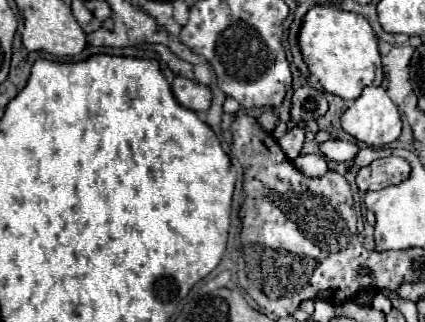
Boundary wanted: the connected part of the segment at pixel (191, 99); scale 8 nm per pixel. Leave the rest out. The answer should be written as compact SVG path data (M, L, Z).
M177 76L171 84L175 98L179 104L183 104L189 110L195 112L207 112L211 106L211 90L195 80L189 80L185 76Z

